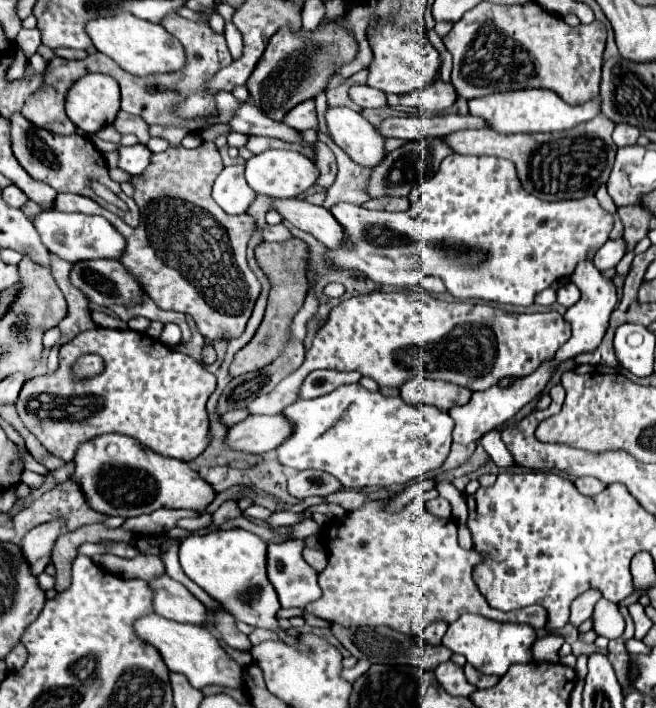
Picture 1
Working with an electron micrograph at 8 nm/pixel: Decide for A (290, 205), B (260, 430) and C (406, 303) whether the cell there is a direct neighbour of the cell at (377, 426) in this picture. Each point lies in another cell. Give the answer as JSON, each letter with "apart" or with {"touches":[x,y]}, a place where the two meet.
{"A":"apart","B":{"touches":[290,435]},"C":{"touches":[289,405]}}

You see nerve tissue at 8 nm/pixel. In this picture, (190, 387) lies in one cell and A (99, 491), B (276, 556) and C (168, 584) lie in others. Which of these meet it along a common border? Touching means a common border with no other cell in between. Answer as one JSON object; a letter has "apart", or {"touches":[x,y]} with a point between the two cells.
{"A":{"touches":[135,439]},"B":"apart","C":"apart"}

